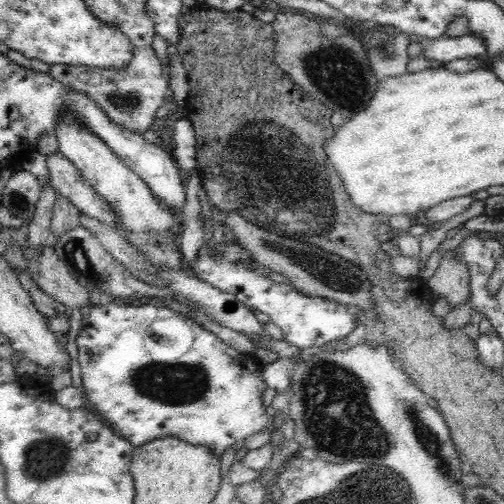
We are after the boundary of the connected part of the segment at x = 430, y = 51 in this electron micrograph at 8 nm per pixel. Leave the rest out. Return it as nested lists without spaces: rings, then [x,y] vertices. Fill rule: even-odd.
[[[464,34],[458,38],[445,35],[425,43],[422,54],[425,58],[438,60],[442,64],[458,58],[472,58],[487,52],[486,42],[476,34]]]

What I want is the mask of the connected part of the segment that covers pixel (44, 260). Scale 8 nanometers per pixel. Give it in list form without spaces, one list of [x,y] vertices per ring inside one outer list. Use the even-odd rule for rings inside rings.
[[[52,242],[41,248],[39,253],[34,253],[30,247],[24,248],[24,258],[27,260],[27,270],[31,274],[31,279],[41,288],[42,292],[46,292],[56,302],[62,303],[68,311],[86,304],[92,304],[88,289],[81,285],[81,279],[77,274],[66,268],[64,261],[61,261],[56,254],[55,247]]]

